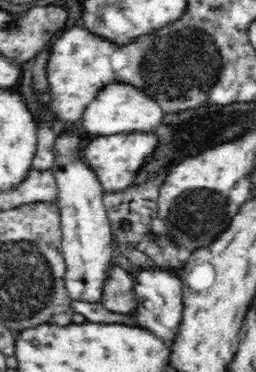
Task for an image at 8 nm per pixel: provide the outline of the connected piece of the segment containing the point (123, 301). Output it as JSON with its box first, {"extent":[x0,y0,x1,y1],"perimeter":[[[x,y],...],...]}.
{"extent":[100,266,136,314],"perimeter":[[[120,266],[108,269],[107,283],[104,283],[100,303],[116,313],[128,314],[128,311],[134,311],[136,300],[132,292],[132,280]]]}

